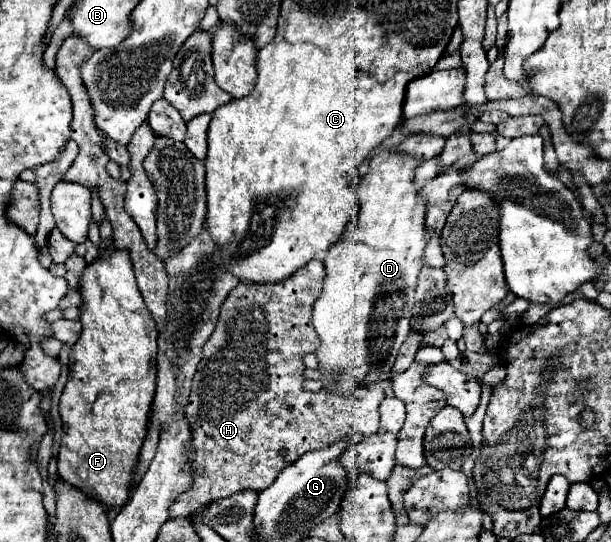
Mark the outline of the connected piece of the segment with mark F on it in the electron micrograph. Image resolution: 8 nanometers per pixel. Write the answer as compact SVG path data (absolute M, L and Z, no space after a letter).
M113 245L101 251L93 263L87 263L79 281L79 293L83 297L83 303L79 305L79 321L83 331L69 355L69 381L59 403L59 415L63 421L63 447L59 447L57 467L61 479L79 487L91 495L91 499L99 499L107 507L123 507L129 499L131 471L147 435L149 411L155 395L157 329L135 283L129 251L115 249Z

